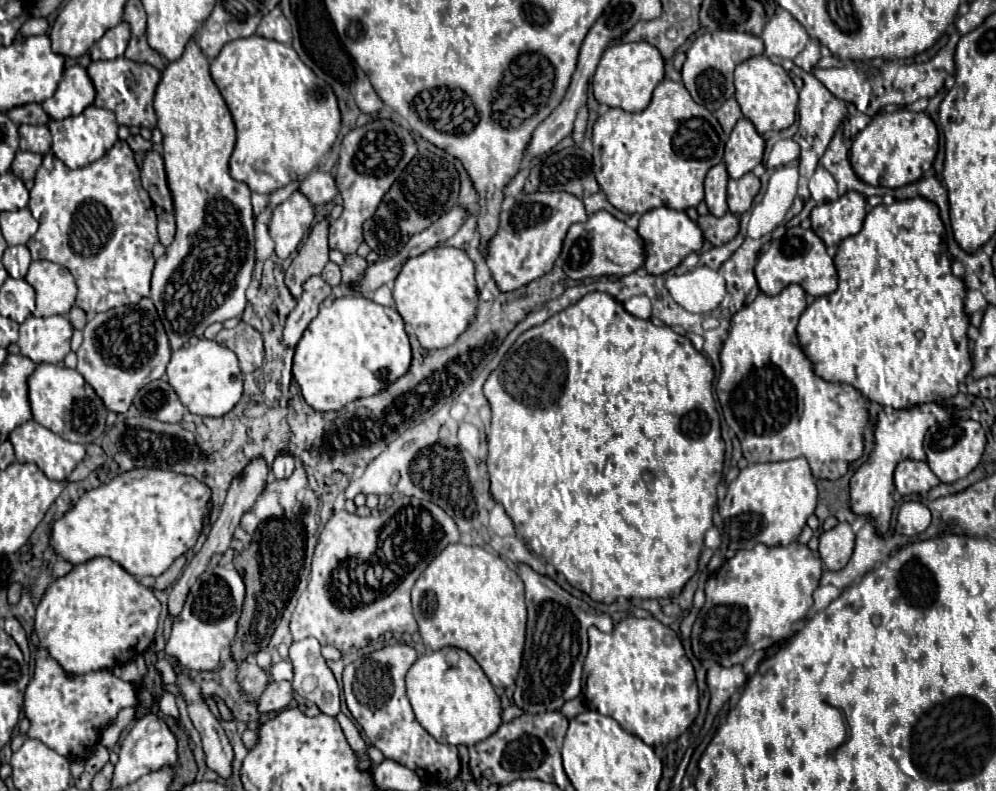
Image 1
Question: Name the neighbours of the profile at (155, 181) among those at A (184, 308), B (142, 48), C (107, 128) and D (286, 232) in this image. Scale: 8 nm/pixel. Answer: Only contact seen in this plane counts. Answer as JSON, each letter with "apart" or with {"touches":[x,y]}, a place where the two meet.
{"A":{"touches":[167,180]},"B":"apart","C":"apart","D":"apart"}

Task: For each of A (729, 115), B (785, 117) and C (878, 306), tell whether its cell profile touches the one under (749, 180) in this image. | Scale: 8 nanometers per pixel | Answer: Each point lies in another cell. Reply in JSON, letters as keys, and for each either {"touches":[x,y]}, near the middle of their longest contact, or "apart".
{"A":"apart","B":"apart","C":"apart"}

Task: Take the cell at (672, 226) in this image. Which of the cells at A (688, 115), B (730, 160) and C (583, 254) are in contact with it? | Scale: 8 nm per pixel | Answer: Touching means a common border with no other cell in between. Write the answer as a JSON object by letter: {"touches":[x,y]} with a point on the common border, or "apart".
{"A":{"touches":[663,206]},"B":"apart","C":{"touches":[642,246]}}

